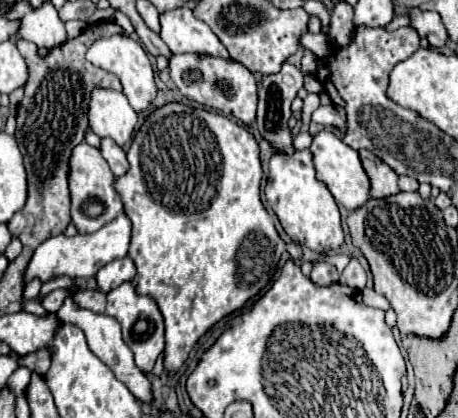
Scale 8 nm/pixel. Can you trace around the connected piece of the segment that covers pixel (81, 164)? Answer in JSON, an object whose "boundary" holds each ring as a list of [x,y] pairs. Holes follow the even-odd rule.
{"boundary":[[[81,143],[73,149],[69,189],[71,189],[71,217],[73,217],[73,225],[77,227],[77,233],[81,233],[81,235],[95,233],[105,223],[113,221],[119,213],[123,213],[123,203],[121,203],[121,197],[115,191],[113,183],[115,183],[115,177],[111,175],[111,169],[107,167],[107,161],[103,159],[103,155],[97,149],[89,147],[87,143]],[[93,203],[101,205],[101,213],[95,215],[95,217],[89,217],[87,207],[91,207]]]}

